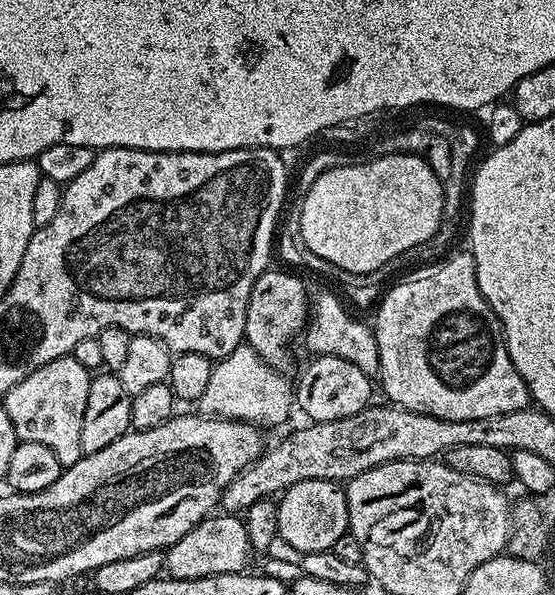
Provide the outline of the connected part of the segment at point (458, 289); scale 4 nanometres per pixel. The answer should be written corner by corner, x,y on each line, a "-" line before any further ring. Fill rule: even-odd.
469,252
453,254
419,278
395,281
377,303
378,315
372,321
380,348
377,381
382,381
382,390
393,405
444,420
480,420
527,409
532,402
530,393
520,372
516,372
516,364
512,364
508,356
502,323
480,292
474,255

